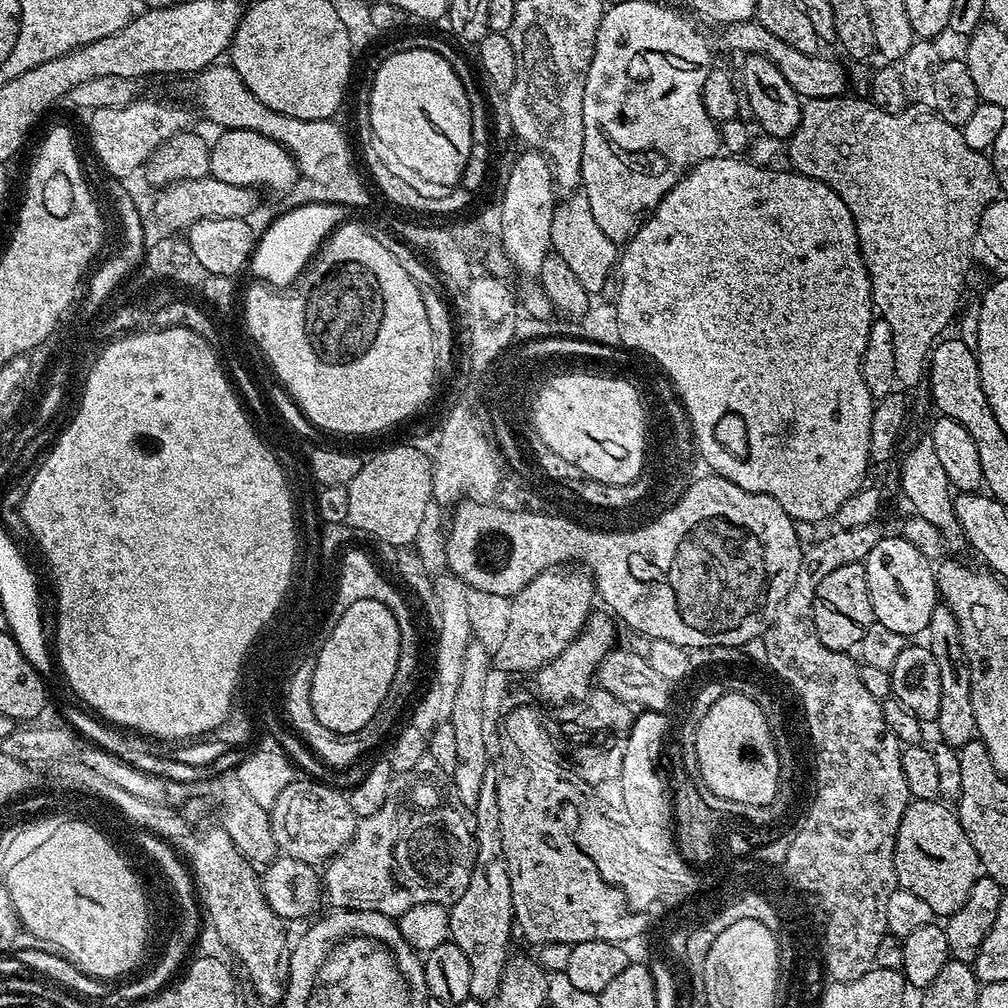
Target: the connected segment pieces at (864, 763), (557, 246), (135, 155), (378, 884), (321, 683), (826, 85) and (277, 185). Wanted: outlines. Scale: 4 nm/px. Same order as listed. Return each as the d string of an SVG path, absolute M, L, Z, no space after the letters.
M873 522L858 526L857 529L833 531L829 536L821 535L815 543L807 545L803 549L798 566L798 578L794 578L794 586L790 586L790 594L786 594L786 598L782 598L782 606L778 606L778 614L772 625L764 631L763 638L766 644L767 667L773 668L781 681L790 680L792 684L796 684L796 688L800 688L800 695L804 696L804 704L808 704L808 716L812 716L812 732L816 732L816 744L820 744L820 800L816 800L816 808L812 808L812 820L808 820L808 828L804 828L804 832L800 832L800 840L796 840L796 844L792 844L792 856L788 856L788 868L792 868L792 876L796 876L796 880L800 880L800 884L804 884L804 888L816 888L816 892L820 892L820 896L824 896L824 904L828 904L828 912L832 912L826 926L827 955L822 959L822 966L832 975L833 981L845 984L854 978L862 978L862 974L866 974L870 969L876 967L874 954L878 951L878 942L882 942L882 938L889 935L886 926L886 902L890 902L890 894L898 886L896 867L894 866L894 846L896 845L898 826L902 822L902 814L906 814L912 795L906 786L906 774L902 768L902 758L900 757L902 745L899 738L890 730L890 726L886 726L883 703L876 700L874 694L870 694L870 690L866 690L866 686L862 686L861 665L855 659L852 661L853 657L849 653L830 650L830 646L822 646L822 638L818 638L818 630L814 626L814 618L812 617L814 598L822 578L826 578L826 574L830 574L830 570L837 568L842 563L842 558L868 556L870 550L874 550L876 543L884 539L886 529L880 525L880 522Z
M577 190L565 195L562 202L557 203L554 218L547 225L546 231L552 239L551 251L560 255L570 265L570 270L578 277L578 282L590 294L596 294L604 288L608 275L613 275L618 264L618 245L606 234L598 222L594 222L594 214L590 214L590 202L583 191Z
M140 96L126 107L104 107L96 110L88 119L90 142L97 158L110 174L109 177L121 180L128 174L139 171L162 142L185 131L189 127L190 116L184 107L174 102L164 103Z
M425 758L418 762L416 768L411 768L405 772L397 772L390 782L390 790L386 794L386 802L382 802L382 810L363 817L356 825L354 838L346 845L343 850L327 861L322 868L322 896L325 901L333 904L336 910L355 910L358 912L377 912L383 916L399 918L410 906L422 906L426 902L434 902L451 906L458 902L458 898L466 891L466 886L470 885L470 876L472 867L475 864L476 842L473 836L473 825L466 815L465 809L460 807L459 800L450 791L452 788L452 777L448 774L437 774L433 771L434 765L431 759Z
M354 602L334 626L316 656L310 698L314 714L338 734L361 730L374 717L398 666L400 632L394 614L382 602Z
M755 19L741 24L727 25L726 32L728 32L729 46L737 48L740 54L770 58L770 62L774 62L774 66L778 66L778 70L782 70L786 82L790 82L790 86L801 98L809 100L834 98L845 95L846 89L849 87L849 73L846 71L845 65L840 65L836 60L827 60L824 54L807 56L802 54L802 50L794 50L792 46L786 46L786 42L782 42L782 38L770 34L770 30L766 30L766 26L757 24Z
M229 128L219 133L220 137L210 144L210 174L230 186L246 186L263 190L269 188L272 192L284 192L287 188L292 188L298 181L297 161L285 150L281 144L266 138L262 134L254 134L254 130L234 130Z

